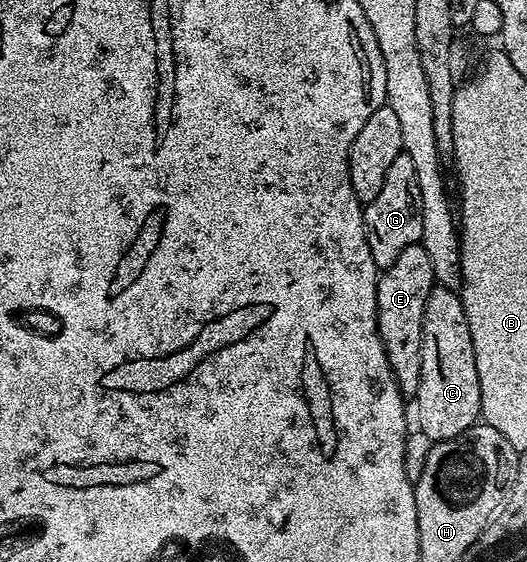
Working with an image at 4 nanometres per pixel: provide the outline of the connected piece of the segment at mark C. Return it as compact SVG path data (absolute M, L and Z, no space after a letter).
M444 286L432 288L426 297L426 313L422 329L422 377L414 397L415 426L433 443L466 433L481 422L482 389L478 385L478 365L474 361L474 341L466 321L464 306L455 290Z

